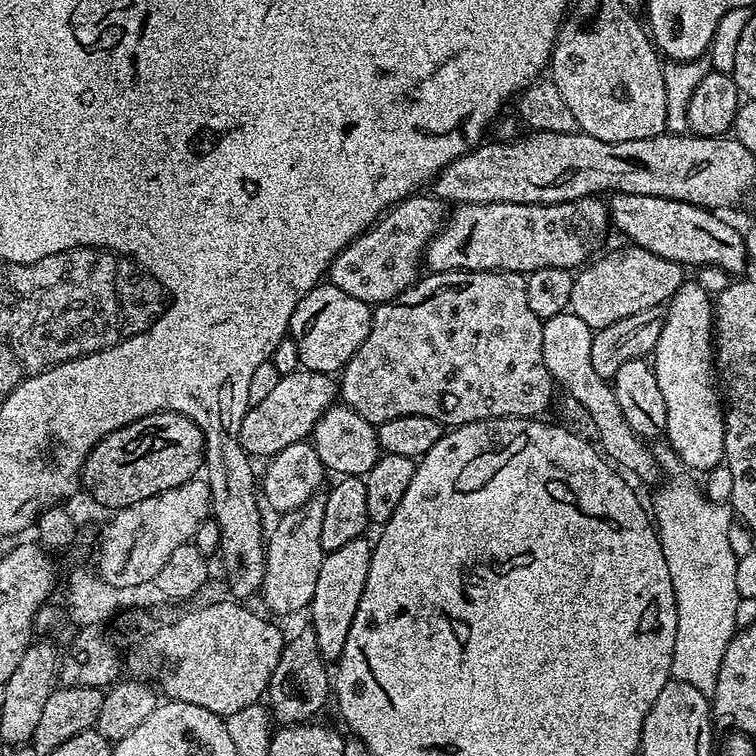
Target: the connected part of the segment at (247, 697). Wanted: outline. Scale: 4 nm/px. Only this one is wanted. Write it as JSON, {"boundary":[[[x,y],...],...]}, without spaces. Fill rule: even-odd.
{"boundary":[[[227,599],[220,600],[217,604],[204,604],[201,608],[165,606],[129,611],[123,617],[124,628],[128,633],[124,636],[124,646],[122,644],[122,664],[127,675],[131,679],[155,686],[161,693],[164,691],[163,695],[167,699],[190,702],[222,717],[235,714],[245,706],[261,703],[262,697],[267,693],[270,678],[285,655],[286,636],[285,633],[280,633],[278,625],[243,608],[240,605],[243,603]]]}

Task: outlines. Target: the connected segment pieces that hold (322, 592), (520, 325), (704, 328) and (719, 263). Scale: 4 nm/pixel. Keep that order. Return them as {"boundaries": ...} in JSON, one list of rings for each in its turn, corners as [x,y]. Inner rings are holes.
{"boundaries":[[[[361,538],[346,542],[346,546],[327,553],[322,570],[318,570],[318,582],[314,585],[314,598],[310,605],[310,627],[314,630],[318,650],[328,662],[339,661],[342,646],[346,646],[346,634],[350,634],[350,626],[354,622],[354,614],[358,614],[362,590],[366,590],[366,574],[370,570],[372,557],[372,544],[366,541]]],[[[432,272],[423,278],[417,279],[415,284],[405,290],[402,294],[395,296],[393,300],[387,300],[385,304],[377,304],[372,308],[372,325],[370,326],[370,334],[366,334],[366,342],[362,342],[362,346],[358,346],[358,350],[350,358],[350,362],[344,365],[338,376],[338,396],[343,403],[349,408],[353,408],[358,414],[362,414],[362,418],[366,418],[366,422],[379,426],[382,422],[390,422],[390,418],[406,418],[406,414],[426,414],[426,418],[434,418],[439,424],[445,426],[459,426],[461,424],[469,424],[470,422],[478,422],[479,420],[497,420],[503,416],[522,416],[525,418],[540,418],[545,415],[544,411],[552,404],[552,388],[554,389],[554,381],[550,370],[546,370],[546,364],[542,356],[542,332],[544,321],[538,318],[538,314],[534,314],[534,310],[530,310],[530,302],[526,299],[526,279],[518,272]]],[[[686,282],[668,301],[662,334],[654,353],[654,367],[658,378],[658,387],[662,389],[662,398],[666,402],[667,447],[676,451],[681,465],[685,469],[707,474],[721,467],[724,459],[724,409],[722,392],[718,387],[718,373],[714,359],[714,300],[698,282]]],[[[617,192],[607,201],[608,211],[610,213],[610,224],[613,229],[617,228],[622,235],[625,236],[625,241],[631,242],[637,248],[645,248],[650,250],[654,254],[658,254],[662,258],[667,260],[672,260],[675,264],[682,264],[685,266],[691,266],[691,264],[696,264],[695,266],[711,266],[713,268],[719,268],[721,272],[725,274],[740,274],[743,268],[747,269],[749,267],[748,262],[748,251],[746,250],[746,242],[744,241],[744,232],[741,229],[736,229],[734,225],[727,224],[723,220],[723,215],[717,214],[715,211],[709,210],[707,208],[700,208],[698,205],[687,204],[684,201],[671,200],[670,198],[662,197],[647,197],[644,194],[626,194]]]]}

